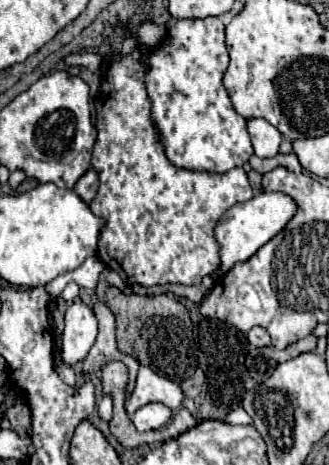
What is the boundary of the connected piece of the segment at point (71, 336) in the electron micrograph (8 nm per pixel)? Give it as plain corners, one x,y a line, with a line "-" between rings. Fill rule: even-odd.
82,301
72,303
66,311
66,327
62,333
62,361
68,367
84,361
96,341
96,333
94,311

